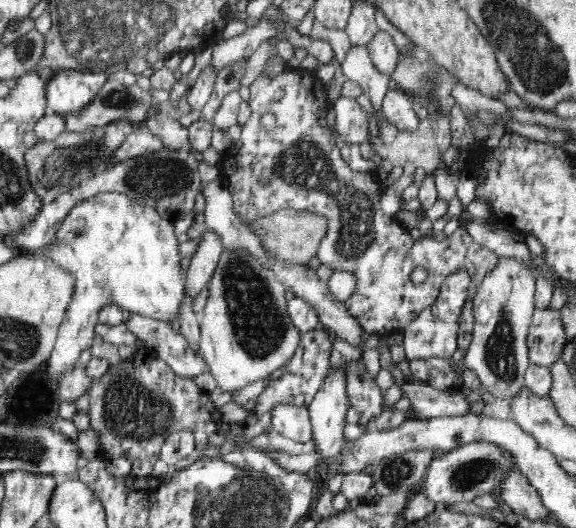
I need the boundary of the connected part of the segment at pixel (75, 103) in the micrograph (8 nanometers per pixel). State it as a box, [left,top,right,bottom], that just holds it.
[45,71,107,115]

